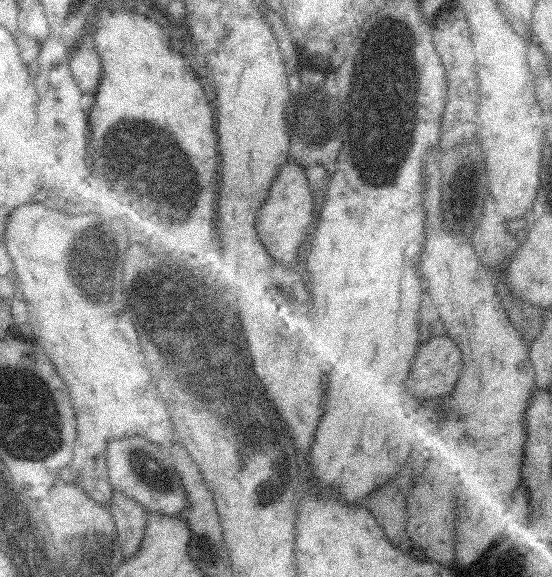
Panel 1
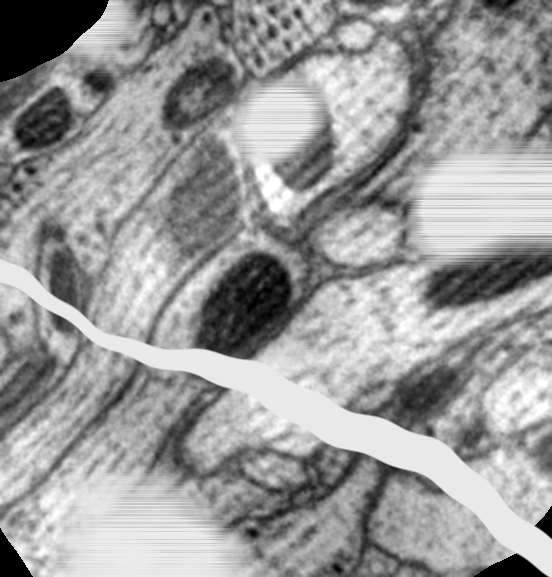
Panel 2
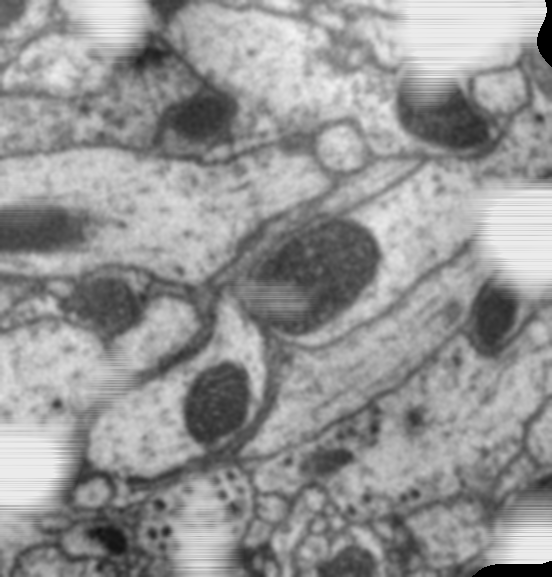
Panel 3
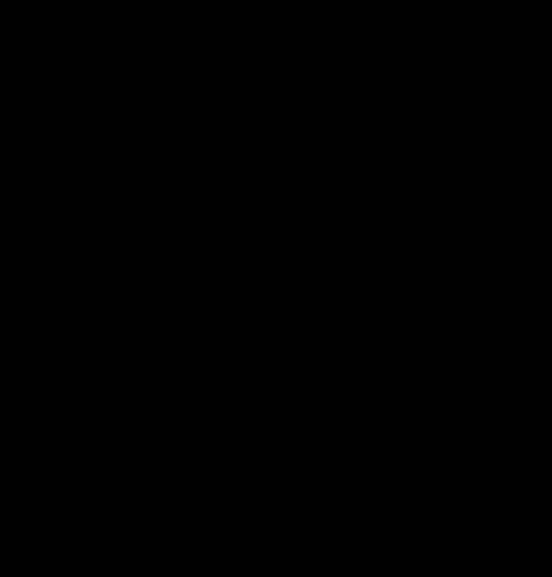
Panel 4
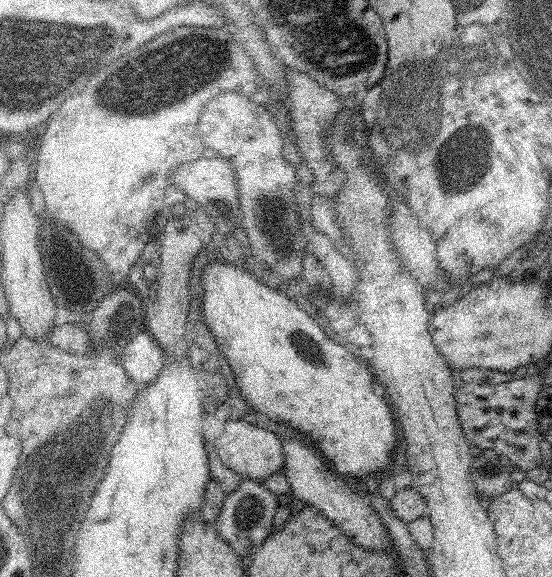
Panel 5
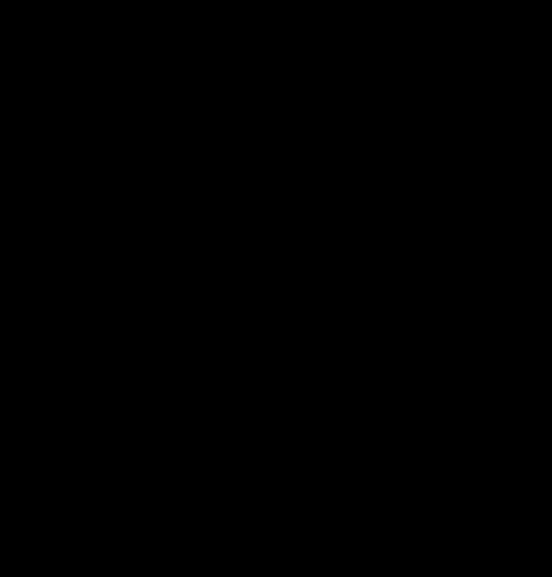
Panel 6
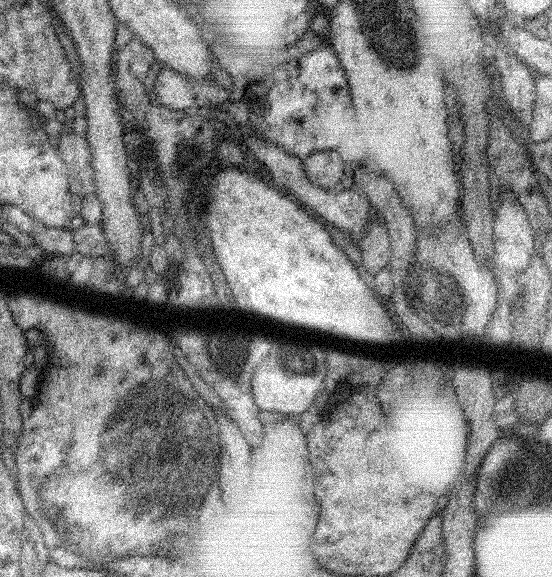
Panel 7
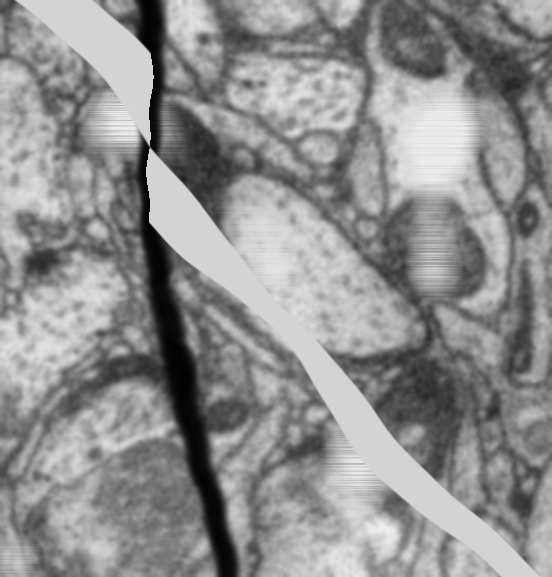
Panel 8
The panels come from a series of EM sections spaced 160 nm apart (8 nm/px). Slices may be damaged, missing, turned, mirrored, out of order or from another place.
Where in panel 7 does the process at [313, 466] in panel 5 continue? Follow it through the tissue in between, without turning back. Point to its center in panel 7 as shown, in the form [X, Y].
[174, 39]

